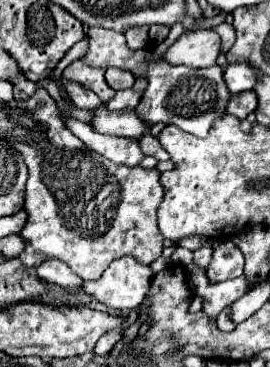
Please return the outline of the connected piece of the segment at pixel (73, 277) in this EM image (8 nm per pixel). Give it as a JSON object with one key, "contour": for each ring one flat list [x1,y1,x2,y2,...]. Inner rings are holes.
{"contour":[[58,259,54,261,44,261,40,267,38,267,38,277,48,281,48,283,54,283,54,285,60,285,64,289,80,289,84,279,80,279,76,273,70,271,70,267]]}

